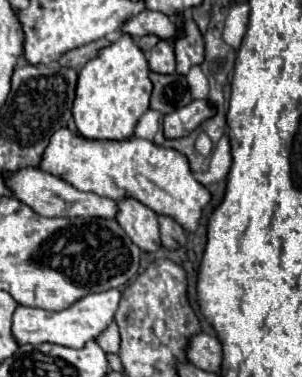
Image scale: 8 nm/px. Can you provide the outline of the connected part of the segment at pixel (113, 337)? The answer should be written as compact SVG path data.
M112 322L104 332L100 332L100 336L96 338L96 342L98 342L98 346L100 346L104 352L118 354L118 348L120 348L120 334L118 334L116 322Z

